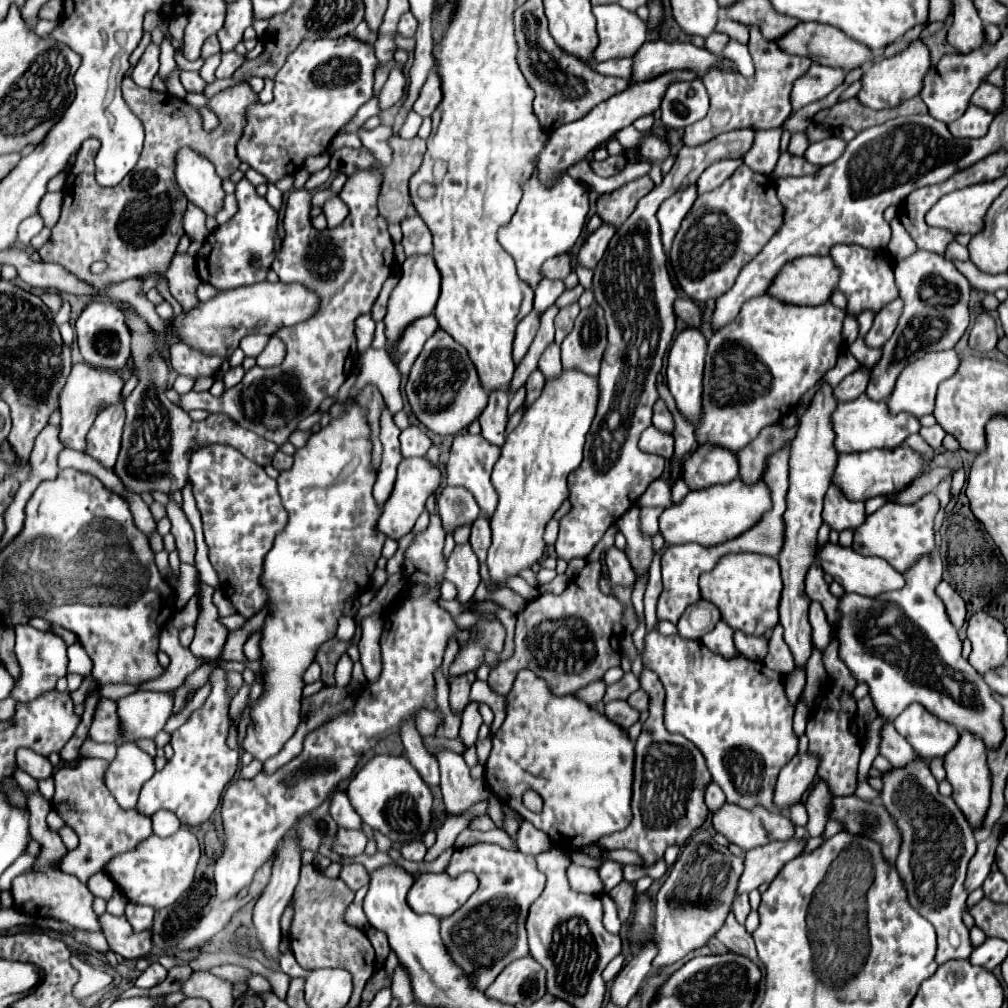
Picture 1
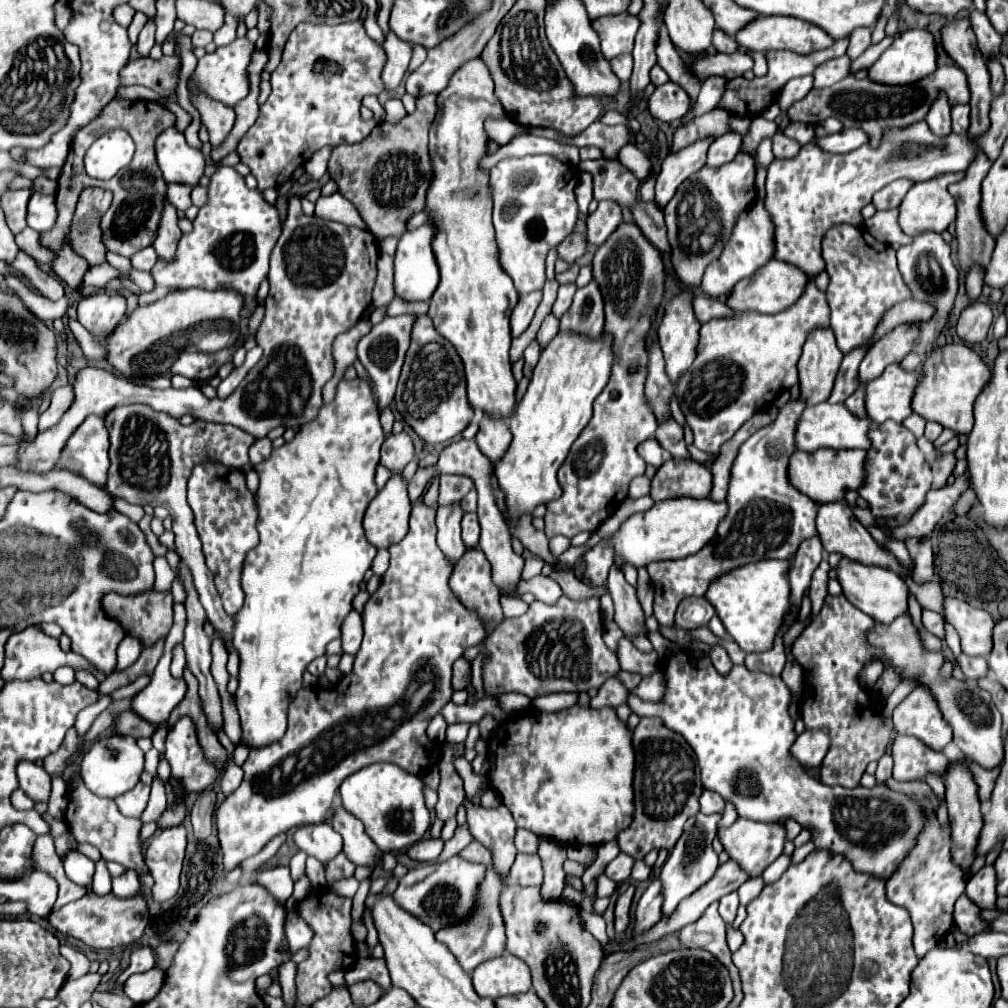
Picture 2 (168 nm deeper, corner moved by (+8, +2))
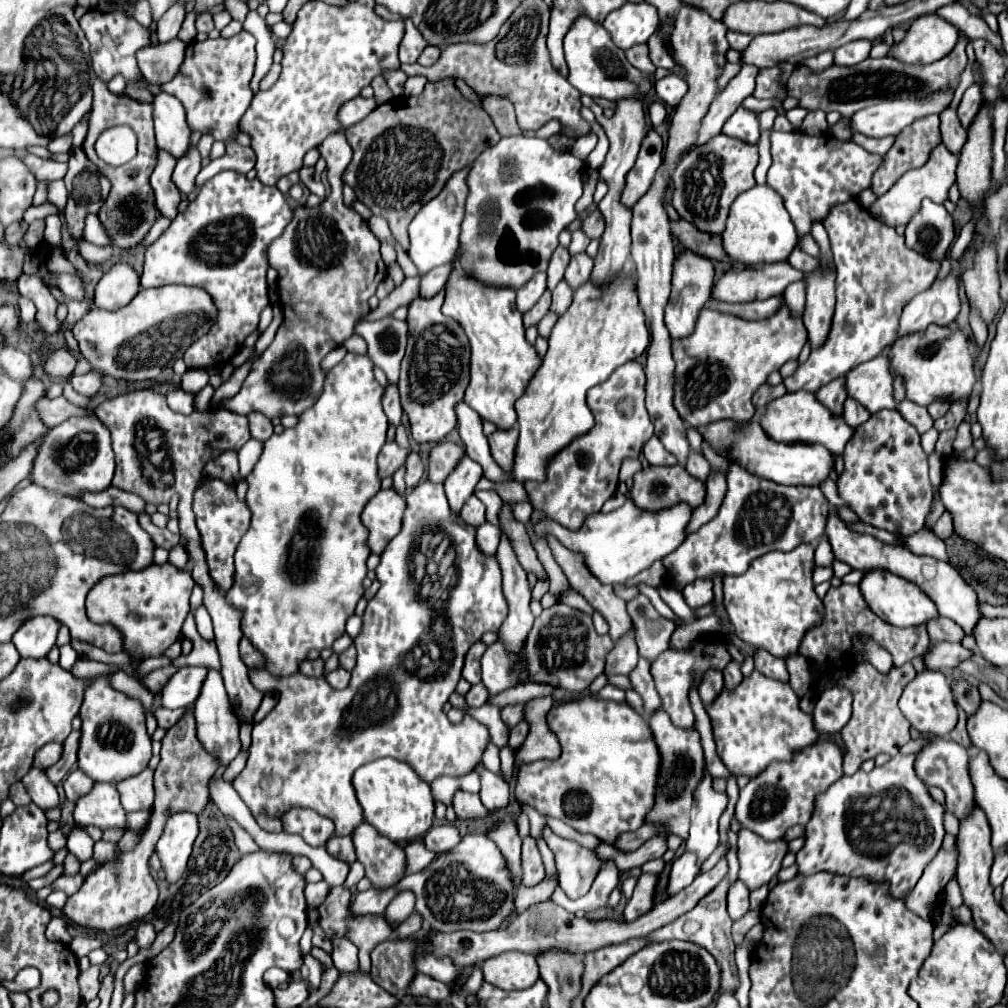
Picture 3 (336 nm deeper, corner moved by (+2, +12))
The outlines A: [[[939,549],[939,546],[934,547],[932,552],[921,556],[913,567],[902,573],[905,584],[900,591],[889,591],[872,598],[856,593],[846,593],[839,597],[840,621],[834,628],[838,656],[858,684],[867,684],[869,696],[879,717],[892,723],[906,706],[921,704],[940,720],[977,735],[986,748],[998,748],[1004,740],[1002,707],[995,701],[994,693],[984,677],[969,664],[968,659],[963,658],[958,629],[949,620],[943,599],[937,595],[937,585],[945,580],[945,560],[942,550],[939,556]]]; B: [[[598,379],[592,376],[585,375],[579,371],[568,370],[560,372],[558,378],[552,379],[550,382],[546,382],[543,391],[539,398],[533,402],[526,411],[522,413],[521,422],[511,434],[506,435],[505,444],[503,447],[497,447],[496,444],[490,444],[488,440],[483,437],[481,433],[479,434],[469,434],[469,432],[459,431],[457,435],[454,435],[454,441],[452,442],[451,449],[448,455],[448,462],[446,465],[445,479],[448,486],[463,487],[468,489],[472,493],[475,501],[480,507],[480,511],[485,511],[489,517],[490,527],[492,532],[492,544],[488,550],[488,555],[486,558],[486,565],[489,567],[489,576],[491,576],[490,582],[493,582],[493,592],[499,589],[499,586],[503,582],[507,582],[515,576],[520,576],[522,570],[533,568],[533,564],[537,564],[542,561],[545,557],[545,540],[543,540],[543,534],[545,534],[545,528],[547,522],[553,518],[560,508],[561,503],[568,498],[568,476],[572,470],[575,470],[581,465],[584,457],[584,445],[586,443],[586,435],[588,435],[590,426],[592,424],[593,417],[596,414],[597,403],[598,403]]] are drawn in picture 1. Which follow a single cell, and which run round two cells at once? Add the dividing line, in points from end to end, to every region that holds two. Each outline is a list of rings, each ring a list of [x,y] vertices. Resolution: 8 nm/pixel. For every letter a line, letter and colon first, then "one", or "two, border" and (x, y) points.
A: one
B: two, border (501, 447), (499, 457), (492, 466), (489, 477), (497, 494), (496, 506), (489, 517)

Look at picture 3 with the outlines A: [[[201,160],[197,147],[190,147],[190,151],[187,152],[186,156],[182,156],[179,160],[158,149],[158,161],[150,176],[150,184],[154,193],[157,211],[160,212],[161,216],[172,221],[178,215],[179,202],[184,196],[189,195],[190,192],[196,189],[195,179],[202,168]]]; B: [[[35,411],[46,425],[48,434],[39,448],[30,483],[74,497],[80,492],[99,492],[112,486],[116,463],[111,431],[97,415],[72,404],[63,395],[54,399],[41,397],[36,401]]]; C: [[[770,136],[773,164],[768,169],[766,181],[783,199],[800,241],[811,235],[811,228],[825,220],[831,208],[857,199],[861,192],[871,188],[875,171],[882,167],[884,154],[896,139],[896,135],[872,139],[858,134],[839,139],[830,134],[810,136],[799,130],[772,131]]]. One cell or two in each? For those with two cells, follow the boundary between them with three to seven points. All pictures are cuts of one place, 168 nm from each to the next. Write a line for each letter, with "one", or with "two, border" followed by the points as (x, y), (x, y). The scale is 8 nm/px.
A: two, border (177, 160), (171, 178), (183, 196)
B: two, border (89, 412), (83, 415), (71, 415), (48, 429)
C: two, border (852, 137), (853, 140), (868, 151), (883, 156)

